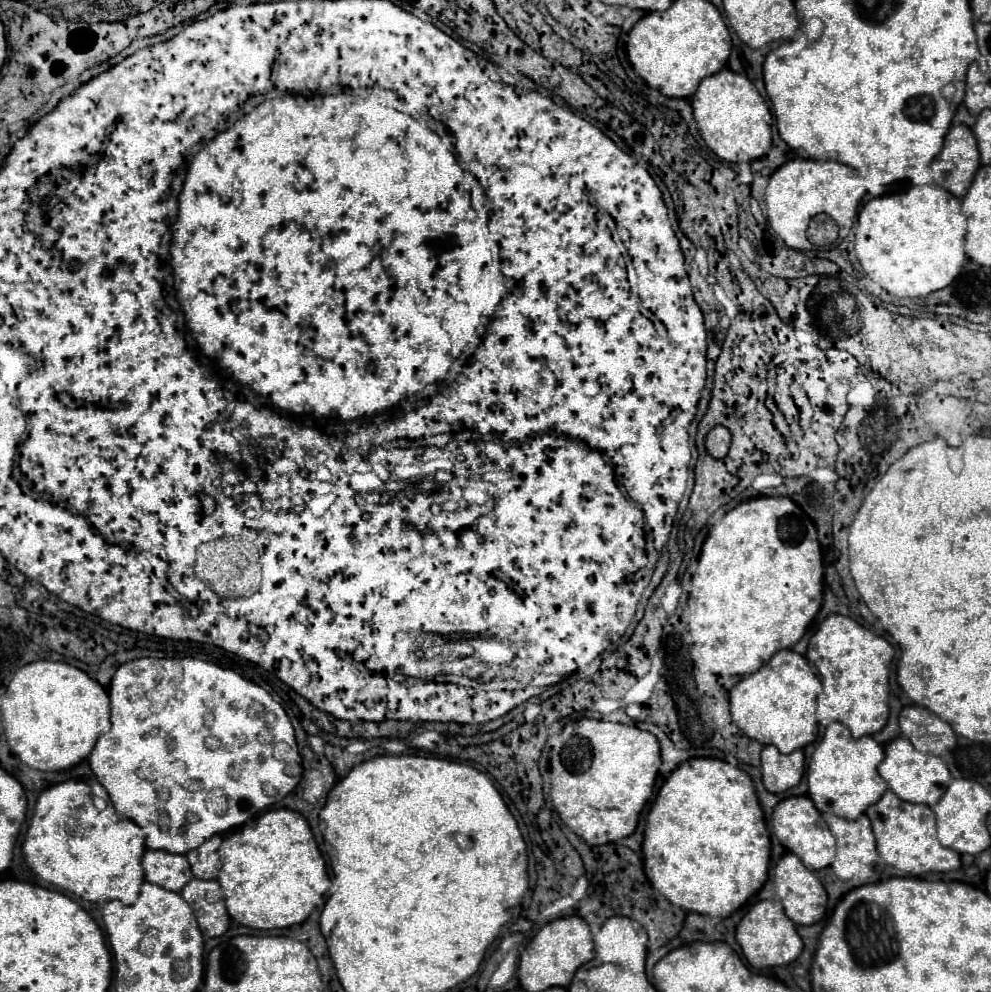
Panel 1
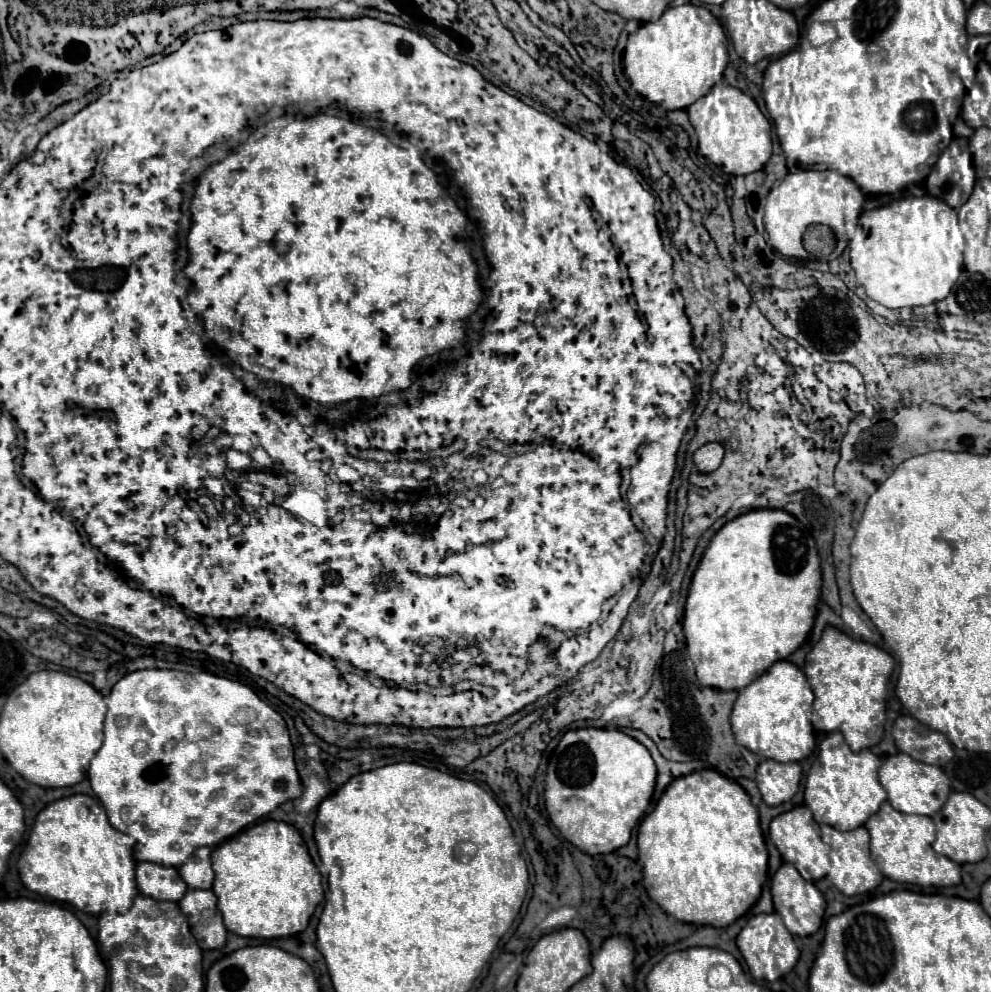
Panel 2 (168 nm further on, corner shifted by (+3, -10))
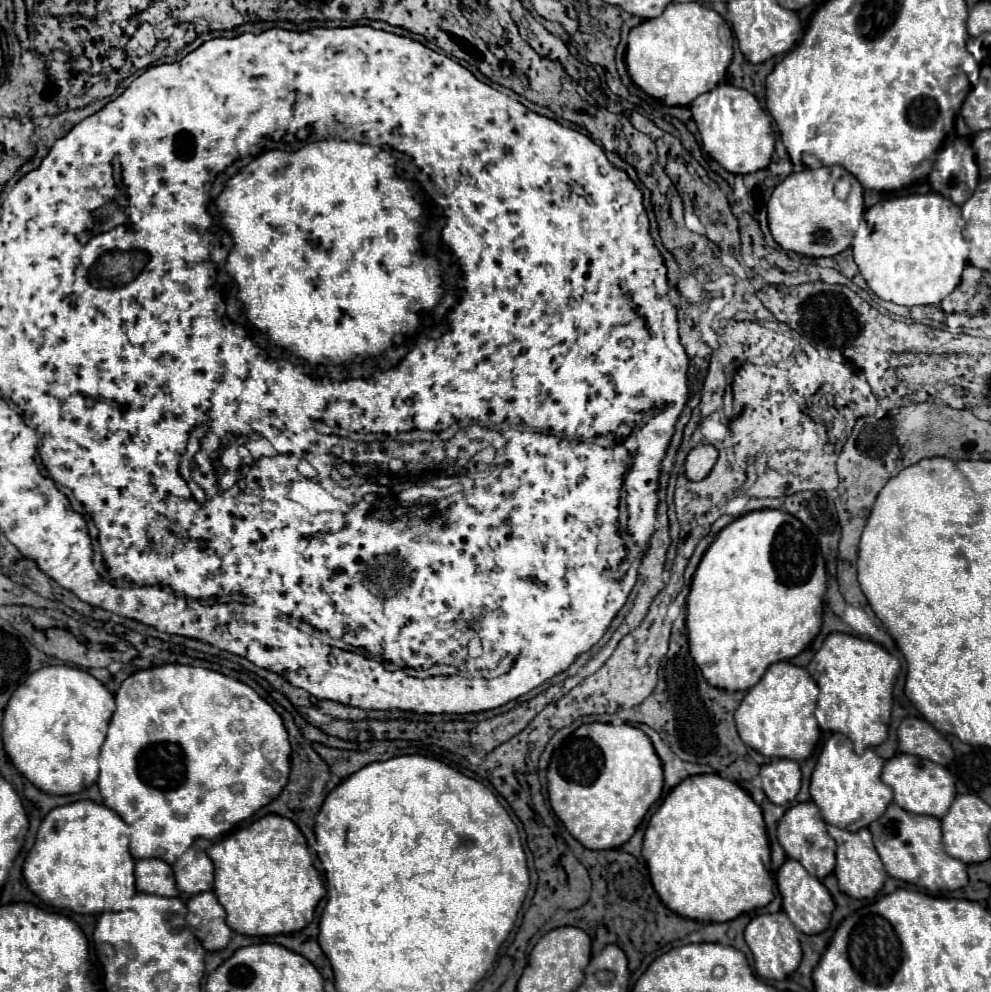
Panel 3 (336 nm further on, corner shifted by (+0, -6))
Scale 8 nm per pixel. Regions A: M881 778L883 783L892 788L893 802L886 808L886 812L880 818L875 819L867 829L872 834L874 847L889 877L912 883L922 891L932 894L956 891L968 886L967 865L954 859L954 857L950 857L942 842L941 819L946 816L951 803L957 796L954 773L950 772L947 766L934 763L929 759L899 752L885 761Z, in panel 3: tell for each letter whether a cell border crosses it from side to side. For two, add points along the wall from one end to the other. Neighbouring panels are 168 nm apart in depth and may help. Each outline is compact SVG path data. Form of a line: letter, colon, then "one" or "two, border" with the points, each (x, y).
A: two, border (892, 802), (895, 802), (909, 812), (928, 814), (940, 820)

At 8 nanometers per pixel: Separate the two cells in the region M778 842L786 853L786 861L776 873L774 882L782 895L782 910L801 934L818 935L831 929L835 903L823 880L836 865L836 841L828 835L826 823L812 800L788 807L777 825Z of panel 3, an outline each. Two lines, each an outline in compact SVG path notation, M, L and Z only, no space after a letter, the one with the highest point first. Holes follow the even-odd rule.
M812 800L795 803L788 807L777 825L778 842L784 849L787 858L795 859L801 863L810 875L823 882L827 875L834 871L836 865L836 841L828 835L826 823L817 805Z
M786 858L783 865L774 873L774 882L782 895L782 910L801 934L818 935L831 929L830 923L833 925L832 918L835 911L832 894L823 882L810 875L801 863L795 859Z

